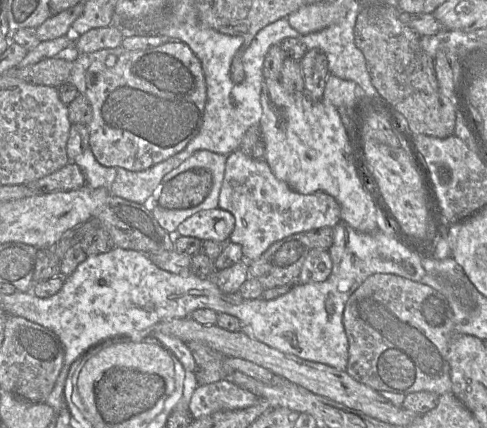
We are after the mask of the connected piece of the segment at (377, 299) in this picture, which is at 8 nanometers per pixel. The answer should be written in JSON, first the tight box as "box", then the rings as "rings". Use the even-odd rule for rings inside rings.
{"box":[343,274,455,395],"rings":[[[394,274],[369,276],[349,297],[343,313],[343,325],[349,342],[347,373],[379,392],[407,395],[429,391],[438,395],[451,392],[449,344],[455,334],[453,311],[444,295],[435,289]]]}

